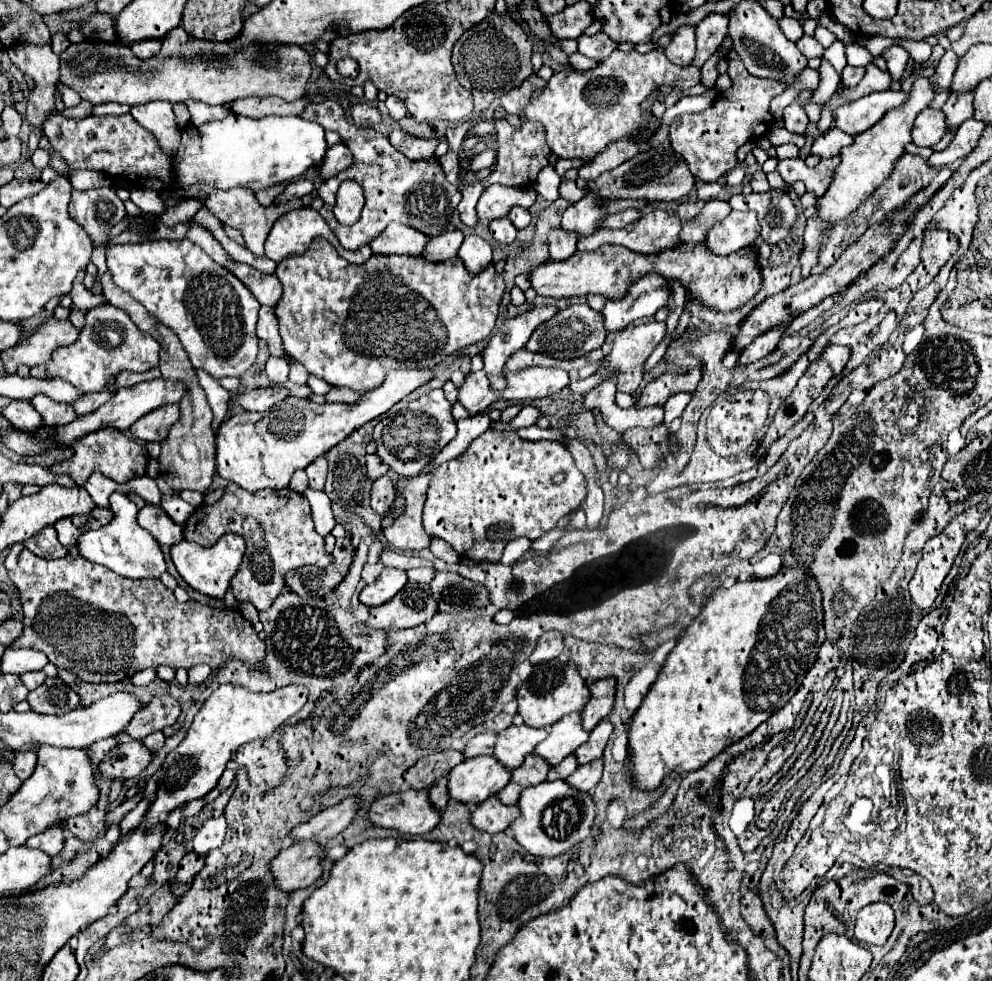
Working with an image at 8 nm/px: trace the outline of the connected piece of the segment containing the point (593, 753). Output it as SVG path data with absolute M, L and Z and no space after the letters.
M609 720L599 722L599 724L595 726L595 730L591 732L589 740L587 740L583 746L577 748L577 752L575 752L577 762L579 762L579 764L587 764L587 762L591 762L591 760L595 760L595 758L601 758L605 746L607 746L607 740L609 740L609 736L611 736L611 732L613 732L613 724L611 724Z

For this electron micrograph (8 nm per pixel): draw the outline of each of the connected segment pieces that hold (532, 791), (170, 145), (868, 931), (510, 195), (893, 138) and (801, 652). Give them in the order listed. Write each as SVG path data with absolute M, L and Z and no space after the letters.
M545 780L537 786L525 788L519 798L519 808L521 816L511 824L511 830L515 840L537 858L555 858L581 844L589 838L597 816L595 800L589 794L571 788L565 780Z
M159 100L153 104L141 104L137 108L131 108L131 116L157 138L159 146L165 148L165 152L169 152L171 156L177 154L181 130L175 124L173 106L169 102Z
M883 902L869 904L857 914L855 922L855 938L859 944L869 946L883 946L891 936L895 926L893 908Z
M493 184L481 194L477 204L477 216L489 222L497 218L505 218L509 216L509 210L513 206L521 206L529 210L535 204L535 198L537 192L533 190L533 186L517 188Z
M919 78L913 84L909 98L905 100L901 108L893 108L893 112L887 112L881 122L869 128L869 132L863 132L861 136L857 136L851 146L839 152L841 162L835 168L833 182L829 190L817 202L817 216L821 216L823 222L833 226L845 220L847 216L851 216L851 212L855 212L861 204L865 204L865 200L869 200L869 196L891 176L899 158L905 154L905 146L913 142L911 130L913 130L913 122L917 114L929 106L933 96L935 94L933 94L933 86L929 84L929 80Z
M785 566L781 568L775 576L771 578L751 578L747 582L735 582L731 588L723 588L719 586L717 590L713 590L713 594L707 598L705 606L701 608L699 616L693 620L693 624L683 632L683 636L679 638L677 646L669 652L659 678L655 680L655 684L651 686L649 694L645 696L645 700L641 702L641 708L635 712L631 728L629 728L629 748L631 748L631 774L633 774L633 782L637 784L637 788L641 790L653 790L657 788L663 778L667 778L671 772L679 772L679 768L683 772L693 772L703 768L711 758L715 758L719 752L723 752L727 746L735 744L737 740L745 738L747 734L751 734L761 722L765 722L767 718L771 718L777 710L781 710L799 690L803 678L807 676L809 668L813 666L813 662L817 660L817 652L821 648L821 644L825 642L825 628L823 628L823 600L821 600L821 590L819 584L813 576L809 576L805 570L799 568L791 568Z

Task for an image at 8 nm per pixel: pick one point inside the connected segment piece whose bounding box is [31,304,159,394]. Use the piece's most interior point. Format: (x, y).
(88, 364)

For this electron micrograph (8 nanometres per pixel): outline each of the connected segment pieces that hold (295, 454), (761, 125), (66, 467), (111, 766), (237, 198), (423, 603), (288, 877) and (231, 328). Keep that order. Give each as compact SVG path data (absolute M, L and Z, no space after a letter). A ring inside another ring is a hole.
M427 368L417 372L391 372L379 388L365 392L357 404L315 404L305 398L289 396L259 416L257 412L239 412L219 426L217 474L239 484L247 492L263 488L281 490L289 486L295 470L305 470L351 432L385 414L393 404L403 400L429 378L433 378L433 372Z
M729 50L727 62L729 62L729 76L733 80L733 88L721 92L719 98L713 102L713 106L709 106L707 110L675 118L669 128L673 150L685 158L691 174L705 184L717 182L721 176L731 172L737 166L735 158L737 148L743 146L745 142L761 138L771 128L773 116L769 112L769 102L773 96L785 90L785 86L777 84L775 80L751 76L741 64L737 52L733 50Z
M101 428L91 434L85 434L83 438L75 440L69 448L73 450L73 456L67 462L51 466L51 472L69 474L77 484L83 484L93 472L101 472L103 476L107 476L111 480L127 482L137 476L145 476L145 470L149 464L149 456L147 456L145 446L137 444L135 440L129 440L125 434L121 434L115 428Z
M139 740L115 746L99 764L99 772L107 778L135 778L153 762L153 752Z
M231 188L231 190L217 190L209 194L206 202L206 208L215 214L225 226L231 226L231 228L237 228L243 232L243 238L245 238L245 246L255 254L255 256L263 256L263 242L271 230L271 226L275 224L275 220L283 214L287 214L289 210L297 210L301 208L303 202L301 198L291 198L283 204L271 204L271 206L261 206L257 202L257 198L253 196L253 192L249 192L247 188Z
M407 582L401 592L389 604L369 610L367 624L371 628L413 628L423 624L437 614L437 602L431 594L429 584Z
M313 840L295 842L293 846L281 850L271 862L277 886L285 892L293 892L317 882L323 874L323 852L323 844L313 844Z
M159 240L159 242L145 242L145 244L113 244L107 248L107 270L113 274L113 280L123 288L127 290L135 300L139 300L141 304L145 304L145 308L157 316L165 326L173 328L175 334L179 336L193 368L197 370L205 370L209 372L213 378L225 378L225 376L241 376L243 372L247 372L251 368L251 364L255 362L255 356L257 356L257 334L255 334L255 324L257 324L257 312L259 312L259 304L255 300L253 294L249 294L249 290L245 288L245 284L241 284L241 280L237 280L231 272L227 272L225 268L217 266L201 248L197 248L197 244L193 244L191 240Z

